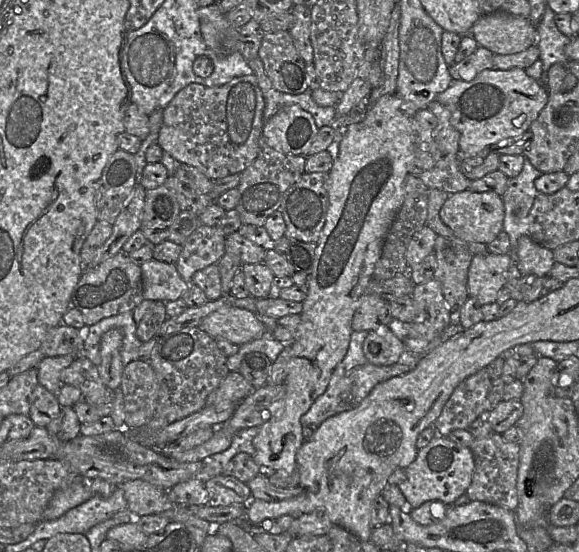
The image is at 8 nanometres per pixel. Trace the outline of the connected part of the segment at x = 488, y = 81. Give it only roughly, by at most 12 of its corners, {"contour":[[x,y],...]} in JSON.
{"contour":[[486,69],[436,96],[461,157],[529,130],[548,90]]}

